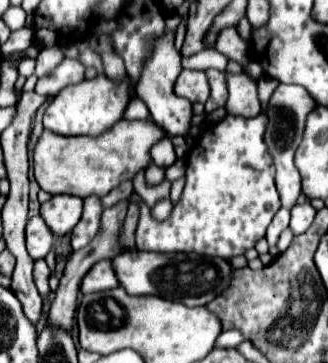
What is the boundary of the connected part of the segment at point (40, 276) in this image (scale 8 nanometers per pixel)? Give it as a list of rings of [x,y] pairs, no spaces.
[[[41,258],[41,260],[35,260],[35,268],[33,268],[33,280],[35,280],[35,286],[41,294],[47,294],[49,292],[49,266],[47,262]]]

